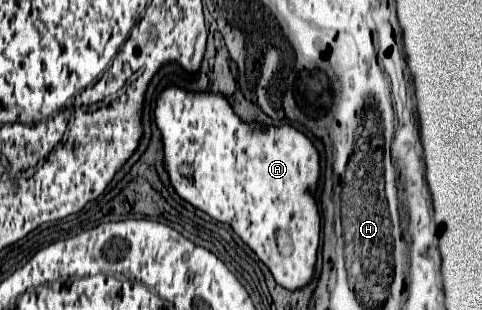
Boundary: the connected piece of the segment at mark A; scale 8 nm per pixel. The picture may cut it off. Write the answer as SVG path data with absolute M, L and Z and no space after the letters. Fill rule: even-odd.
M168 87L160 93L154 115L164 137L164 165L176 193L216 221L228 223L268 265L276 283L286 289L298 289L310 283L320 243L320 215L314 201L320 177L320 155L312 141L290 125L250 129L218 93L188 93L178 87Z

